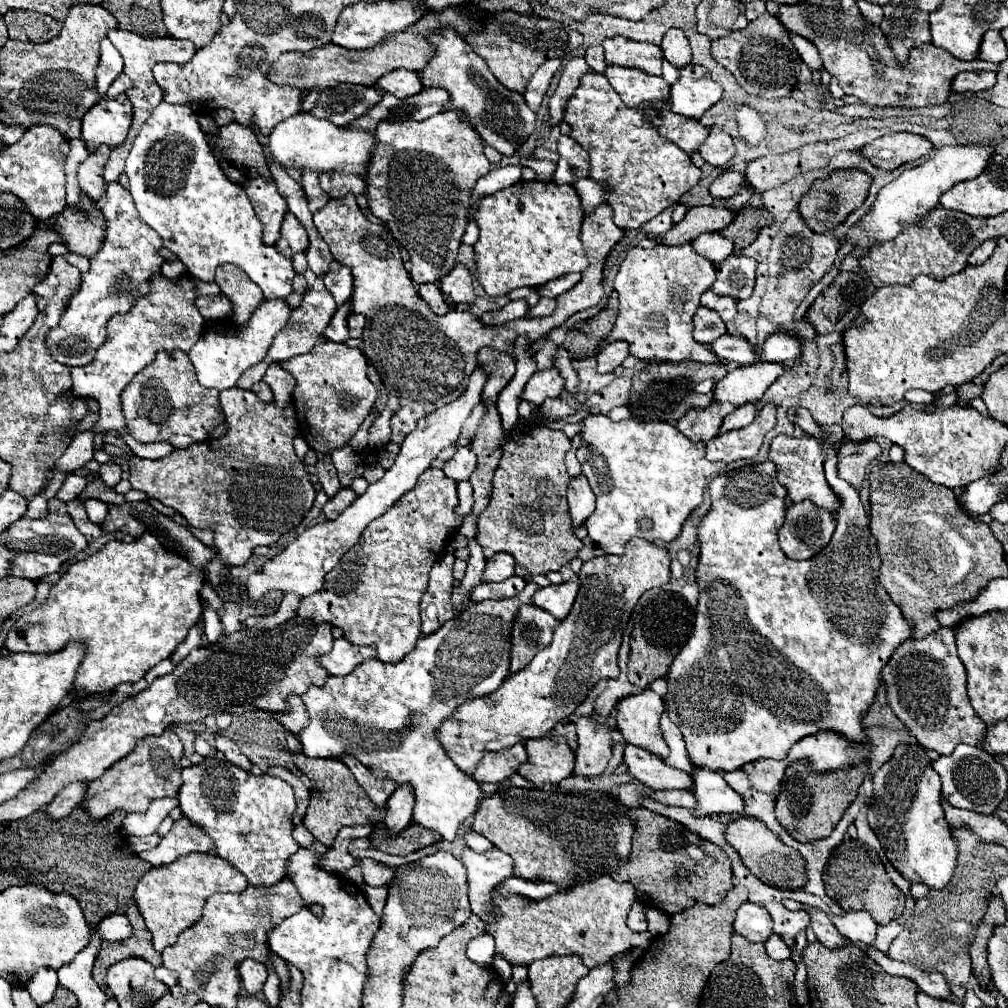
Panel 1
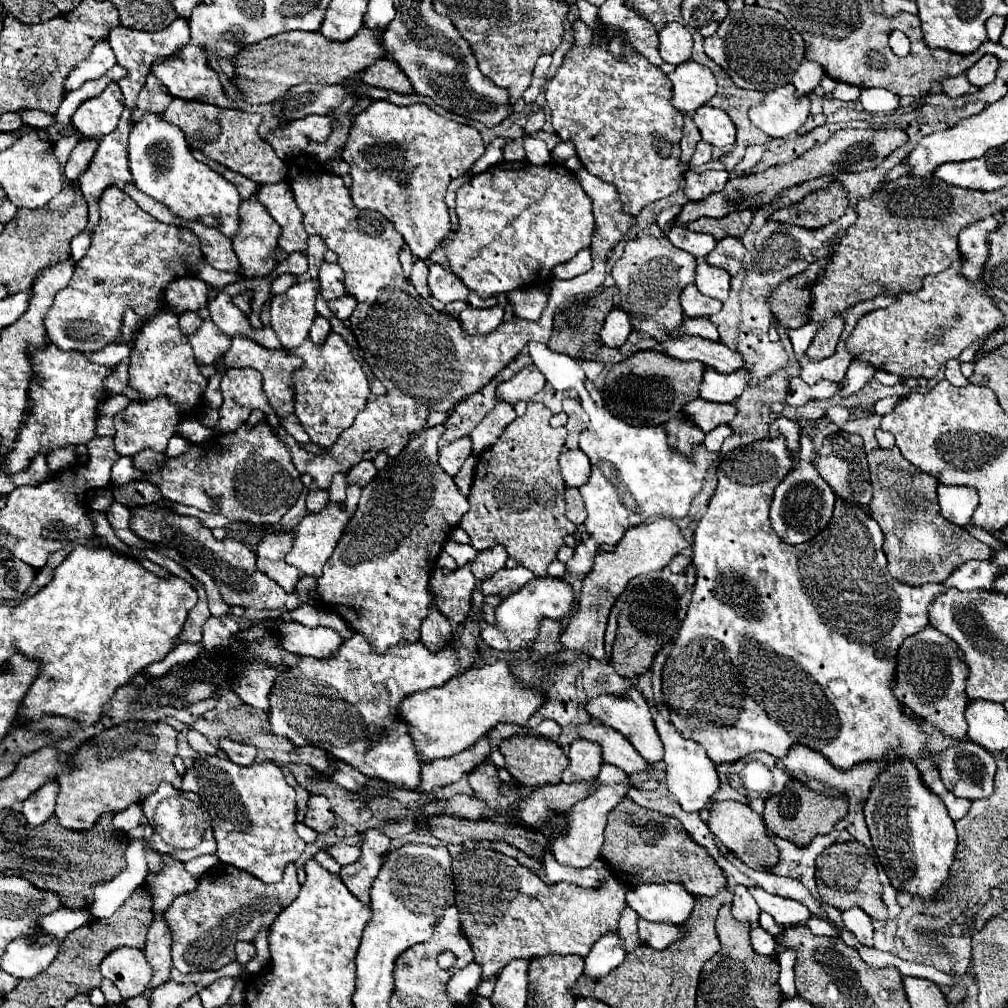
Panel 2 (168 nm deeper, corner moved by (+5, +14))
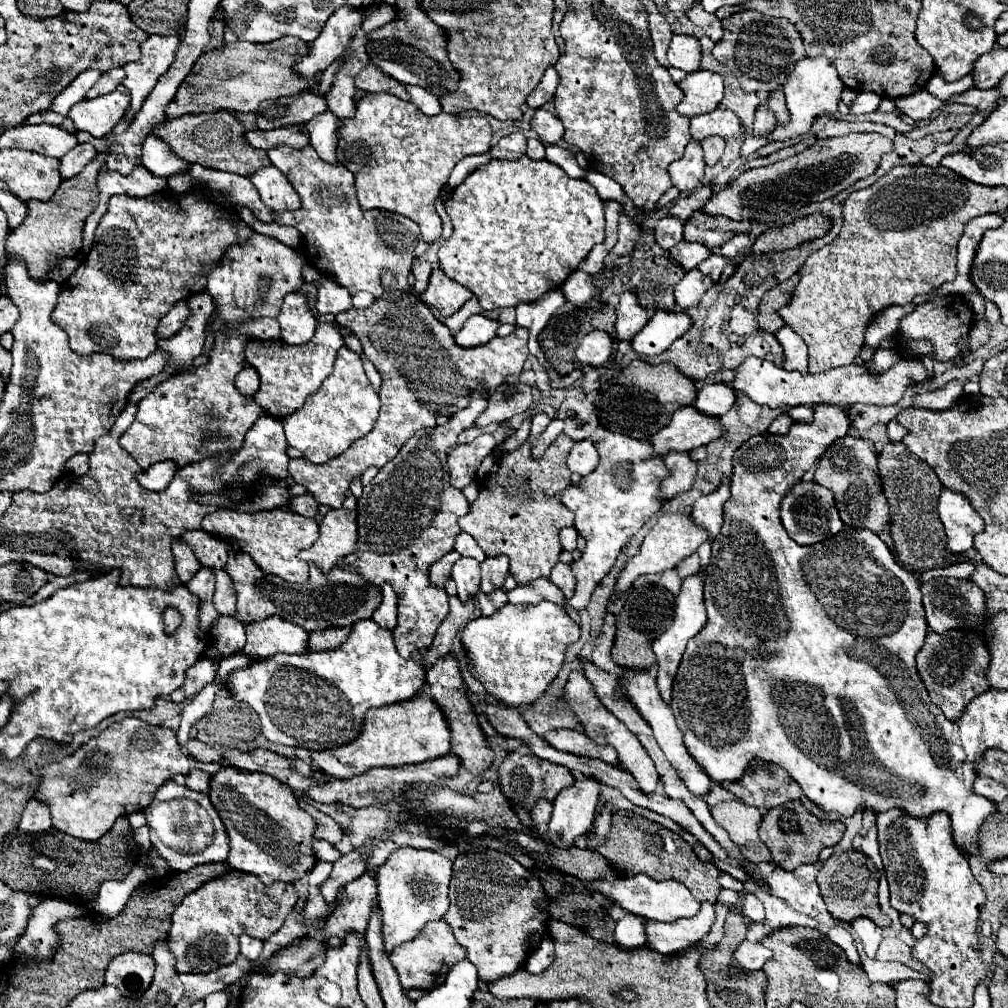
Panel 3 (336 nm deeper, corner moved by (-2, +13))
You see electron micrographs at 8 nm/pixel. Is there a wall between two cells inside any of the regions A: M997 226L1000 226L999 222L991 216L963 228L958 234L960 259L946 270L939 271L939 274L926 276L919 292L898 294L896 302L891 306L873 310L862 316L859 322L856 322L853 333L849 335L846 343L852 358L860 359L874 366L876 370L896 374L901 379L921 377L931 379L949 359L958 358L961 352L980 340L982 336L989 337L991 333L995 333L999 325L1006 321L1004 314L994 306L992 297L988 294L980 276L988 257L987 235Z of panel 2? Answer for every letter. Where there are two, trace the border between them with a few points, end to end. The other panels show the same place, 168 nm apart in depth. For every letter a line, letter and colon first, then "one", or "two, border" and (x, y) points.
A: two, border (961, 258), (959, 272), (971, 283), (979, 280)

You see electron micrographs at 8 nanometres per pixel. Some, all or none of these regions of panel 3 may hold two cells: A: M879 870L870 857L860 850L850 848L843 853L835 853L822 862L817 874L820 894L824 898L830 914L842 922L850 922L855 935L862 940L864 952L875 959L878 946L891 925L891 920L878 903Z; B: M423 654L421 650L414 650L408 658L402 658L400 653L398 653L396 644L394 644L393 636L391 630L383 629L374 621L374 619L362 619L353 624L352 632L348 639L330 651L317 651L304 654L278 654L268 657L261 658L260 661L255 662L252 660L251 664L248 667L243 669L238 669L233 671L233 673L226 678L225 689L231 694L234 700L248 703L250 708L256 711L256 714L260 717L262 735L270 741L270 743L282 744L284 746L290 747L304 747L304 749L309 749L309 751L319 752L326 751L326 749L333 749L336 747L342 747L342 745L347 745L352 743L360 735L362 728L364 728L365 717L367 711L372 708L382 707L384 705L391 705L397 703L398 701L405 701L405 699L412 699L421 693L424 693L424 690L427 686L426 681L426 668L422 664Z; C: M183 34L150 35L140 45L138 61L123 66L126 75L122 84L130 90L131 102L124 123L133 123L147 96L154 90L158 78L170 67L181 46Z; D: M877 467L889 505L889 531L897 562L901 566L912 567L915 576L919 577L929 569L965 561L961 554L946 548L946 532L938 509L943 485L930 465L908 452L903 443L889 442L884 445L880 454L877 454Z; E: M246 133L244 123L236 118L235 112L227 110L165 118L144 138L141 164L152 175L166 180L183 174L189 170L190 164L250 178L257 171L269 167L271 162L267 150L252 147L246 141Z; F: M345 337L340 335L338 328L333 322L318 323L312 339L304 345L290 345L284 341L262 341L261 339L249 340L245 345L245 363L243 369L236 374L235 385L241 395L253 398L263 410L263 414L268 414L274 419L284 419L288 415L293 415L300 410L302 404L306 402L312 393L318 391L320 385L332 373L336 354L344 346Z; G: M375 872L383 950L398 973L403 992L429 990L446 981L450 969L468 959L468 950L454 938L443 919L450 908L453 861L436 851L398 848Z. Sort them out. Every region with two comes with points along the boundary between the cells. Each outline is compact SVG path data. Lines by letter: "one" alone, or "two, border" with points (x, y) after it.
A: two, border (850, 922), (858, 916), (866, 916), (884, 930)
B: one
C: one
D: one
E: two, border (152, 132), (160, 135), (177, 154), (191, 163)
F: two, border (246, 364), (248, 363), (255, 369), (260, 382), (257, 390), (252, 395), (253, 397)
G: two, border (442, 918), (433, 919), (413, 939), (398, 945), (388, 953)

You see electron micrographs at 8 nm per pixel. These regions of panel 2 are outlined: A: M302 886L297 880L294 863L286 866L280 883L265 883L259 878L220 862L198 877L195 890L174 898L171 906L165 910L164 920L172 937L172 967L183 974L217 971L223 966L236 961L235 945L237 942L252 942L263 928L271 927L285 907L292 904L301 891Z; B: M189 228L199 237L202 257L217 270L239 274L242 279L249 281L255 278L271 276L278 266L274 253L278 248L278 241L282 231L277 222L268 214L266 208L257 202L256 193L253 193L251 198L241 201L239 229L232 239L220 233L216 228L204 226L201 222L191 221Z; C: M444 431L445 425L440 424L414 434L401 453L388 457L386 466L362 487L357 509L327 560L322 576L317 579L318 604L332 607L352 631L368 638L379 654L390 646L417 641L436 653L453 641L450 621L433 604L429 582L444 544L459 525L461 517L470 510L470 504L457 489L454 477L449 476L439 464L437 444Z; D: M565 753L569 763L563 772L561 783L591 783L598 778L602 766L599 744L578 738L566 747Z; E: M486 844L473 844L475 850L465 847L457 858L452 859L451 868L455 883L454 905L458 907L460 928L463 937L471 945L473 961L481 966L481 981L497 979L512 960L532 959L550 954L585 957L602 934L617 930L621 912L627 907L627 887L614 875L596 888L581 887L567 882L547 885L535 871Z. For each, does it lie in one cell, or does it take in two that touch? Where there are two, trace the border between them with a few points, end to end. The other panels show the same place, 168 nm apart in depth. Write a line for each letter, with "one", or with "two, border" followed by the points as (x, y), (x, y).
A: one
B: two, border (231, 239), (230, 247), (238, 259), (240, 274)
C: two, border (433, 604), (428, 614), (420, 623), (420, 640)
D: one
E: one

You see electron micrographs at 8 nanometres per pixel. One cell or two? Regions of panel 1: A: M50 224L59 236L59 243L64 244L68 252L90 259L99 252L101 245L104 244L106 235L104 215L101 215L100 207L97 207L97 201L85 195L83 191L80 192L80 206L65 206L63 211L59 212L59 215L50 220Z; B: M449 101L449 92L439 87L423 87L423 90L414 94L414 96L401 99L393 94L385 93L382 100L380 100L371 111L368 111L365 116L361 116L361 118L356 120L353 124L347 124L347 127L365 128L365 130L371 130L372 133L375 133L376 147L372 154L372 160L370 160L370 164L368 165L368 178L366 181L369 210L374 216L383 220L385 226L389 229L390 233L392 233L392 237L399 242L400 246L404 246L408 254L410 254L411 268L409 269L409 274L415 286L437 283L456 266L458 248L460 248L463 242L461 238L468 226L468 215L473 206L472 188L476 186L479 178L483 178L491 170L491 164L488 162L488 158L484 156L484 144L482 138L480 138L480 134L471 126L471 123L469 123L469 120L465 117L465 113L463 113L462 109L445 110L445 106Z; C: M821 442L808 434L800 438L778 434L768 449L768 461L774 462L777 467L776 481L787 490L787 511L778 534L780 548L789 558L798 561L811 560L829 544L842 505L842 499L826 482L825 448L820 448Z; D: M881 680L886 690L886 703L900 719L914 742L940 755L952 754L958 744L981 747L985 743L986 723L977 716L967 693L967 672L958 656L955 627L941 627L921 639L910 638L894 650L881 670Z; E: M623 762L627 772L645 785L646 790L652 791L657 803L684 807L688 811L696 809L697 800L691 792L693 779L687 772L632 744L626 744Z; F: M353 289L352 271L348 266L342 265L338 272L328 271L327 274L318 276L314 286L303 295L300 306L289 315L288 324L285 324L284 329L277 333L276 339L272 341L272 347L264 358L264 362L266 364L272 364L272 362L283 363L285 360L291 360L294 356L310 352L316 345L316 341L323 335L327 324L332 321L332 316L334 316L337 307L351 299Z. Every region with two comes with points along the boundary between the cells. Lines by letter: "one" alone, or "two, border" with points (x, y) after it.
A: one
B: two, border (445, 110), (422, 120), (409, 118), (390, 121), (384, 119), (375, 128), (375, 132)
C: two, border (788, 503), (797, 503), (807, 498), (828, 511), (835, 518)
D: one
E: two, border (652, 791), (661, 788), (688, 789), (690, 791)
F: two, border (323, 274), (322, 283), (332, 295), (332, 299), (337, 306)

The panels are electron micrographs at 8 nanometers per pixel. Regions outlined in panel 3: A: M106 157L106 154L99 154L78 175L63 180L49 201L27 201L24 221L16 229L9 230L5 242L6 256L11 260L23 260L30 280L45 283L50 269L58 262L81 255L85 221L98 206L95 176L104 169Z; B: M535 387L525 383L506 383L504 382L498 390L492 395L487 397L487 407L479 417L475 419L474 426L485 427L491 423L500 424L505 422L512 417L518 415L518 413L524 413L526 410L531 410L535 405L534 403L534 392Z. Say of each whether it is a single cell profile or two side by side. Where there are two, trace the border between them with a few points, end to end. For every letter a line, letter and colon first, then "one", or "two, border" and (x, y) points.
A: one
B: one

